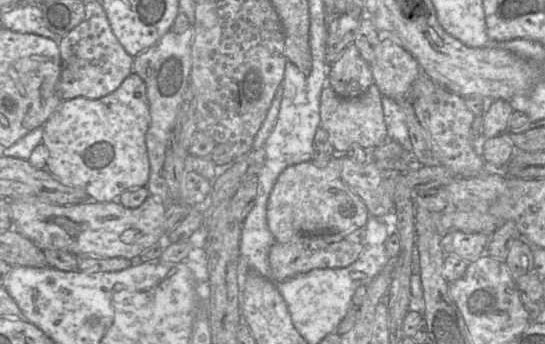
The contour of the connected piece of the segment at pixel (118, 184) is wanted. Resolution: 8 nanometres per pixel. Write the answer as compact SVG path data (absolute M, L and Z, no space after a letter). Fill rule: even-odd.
M134 72L114 92L104 97L76 97L62 101L43 125L42 143L48 149L46 169L61 183L83 189L91 201L112 201L126 190L147 185L150 163L145 139L149 125L150 112L145 83Z

